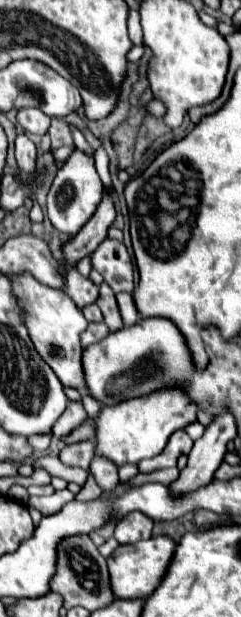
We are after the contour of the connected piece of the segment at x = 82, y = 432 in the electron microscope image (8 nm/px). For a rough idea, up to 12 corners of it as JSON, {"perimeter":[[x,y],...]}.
{"perimeter":[[93,420],[77,428],[63,442],[79,442],[93,438]]}

